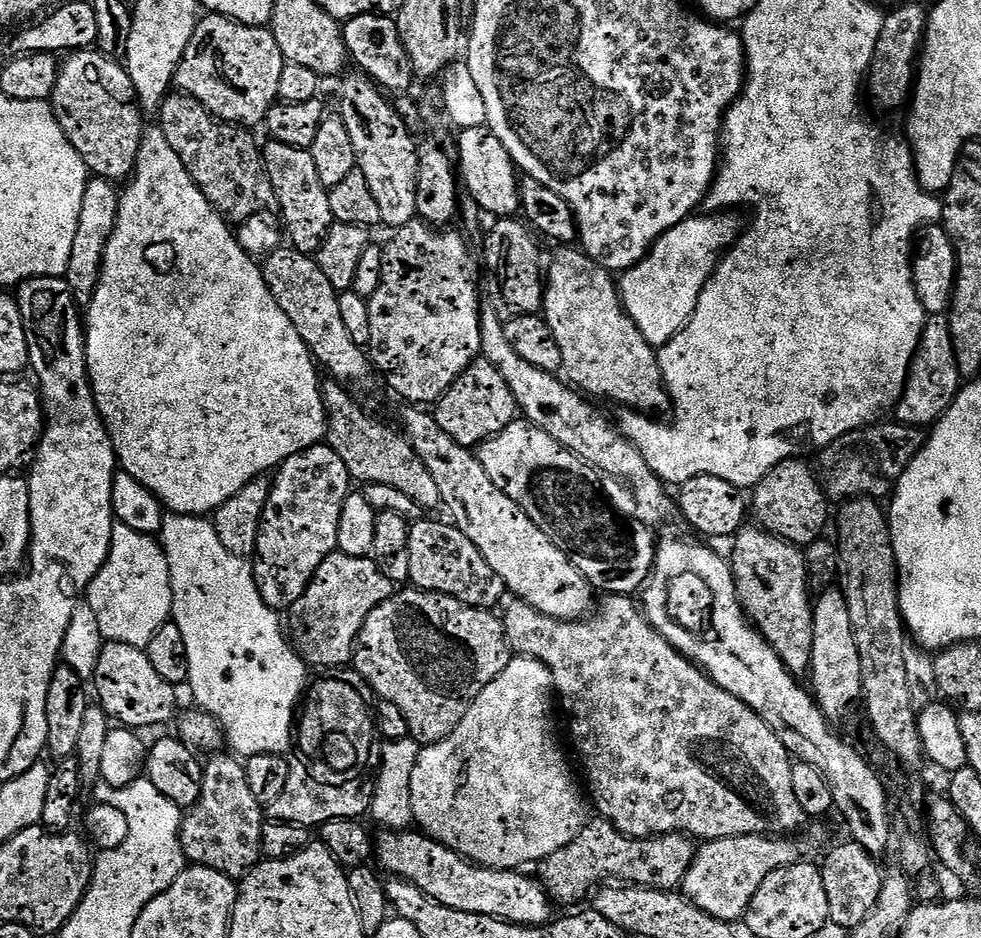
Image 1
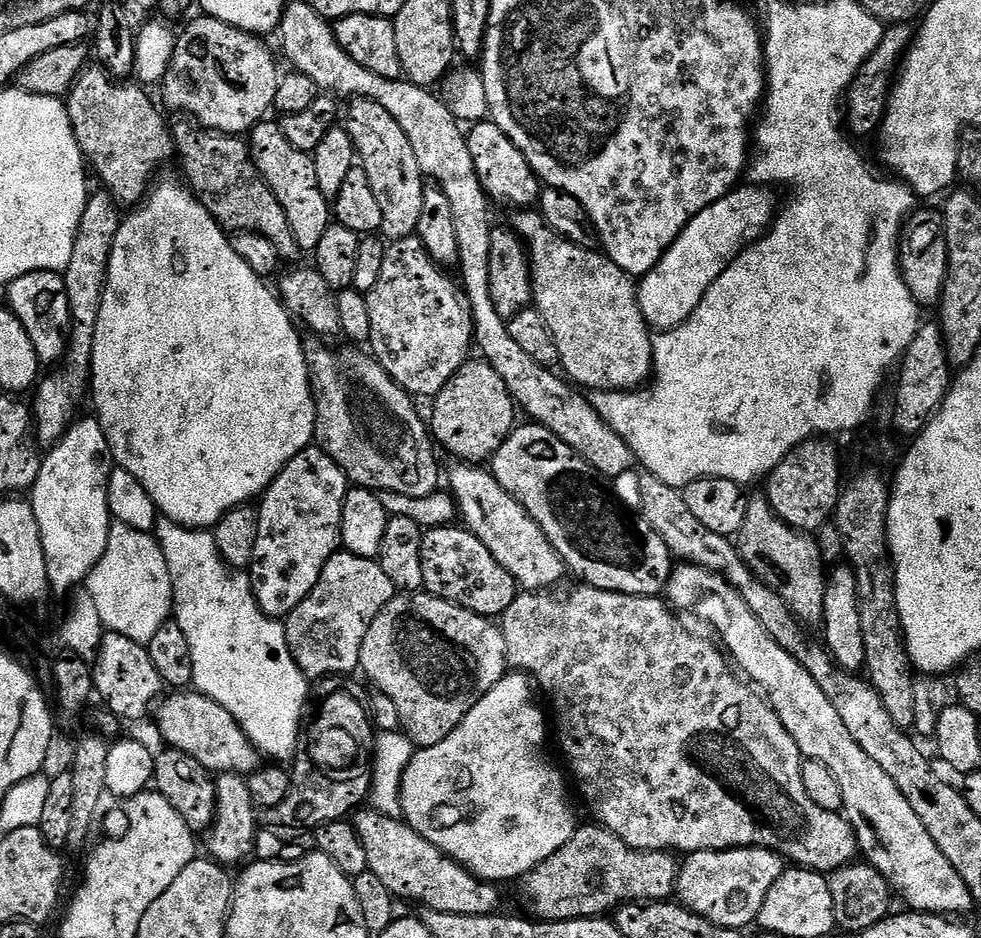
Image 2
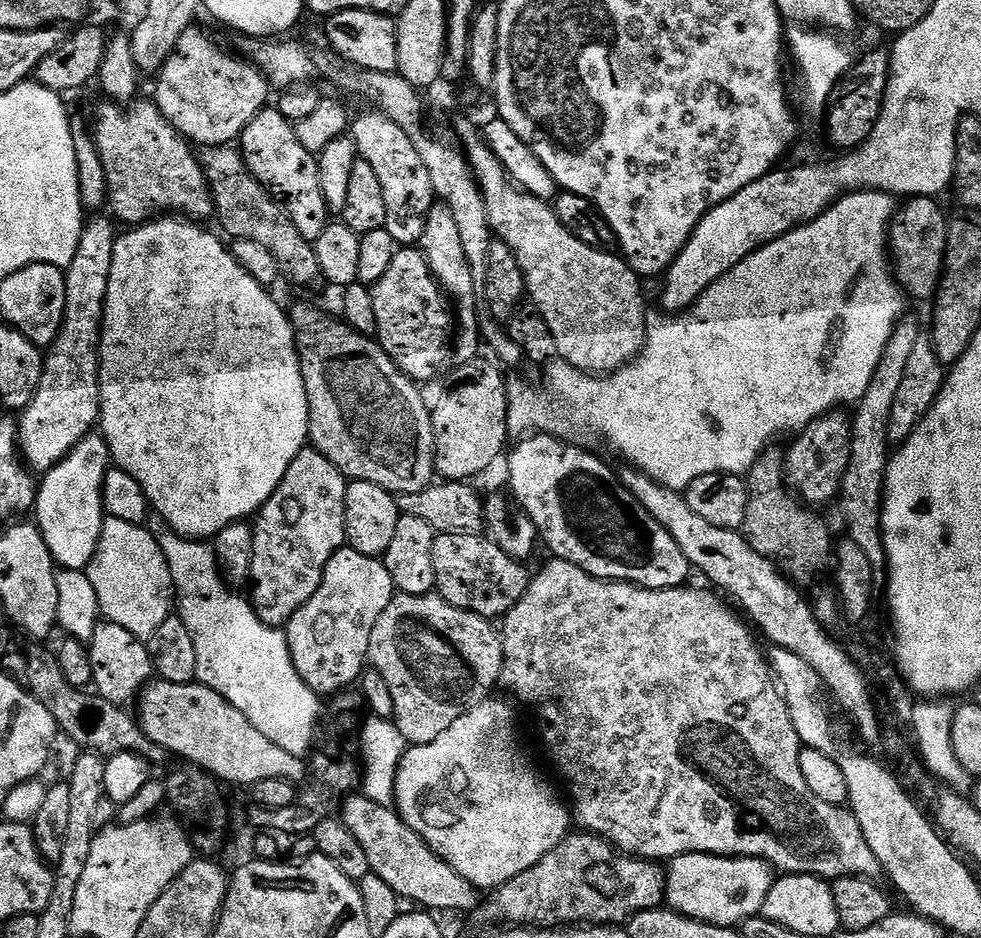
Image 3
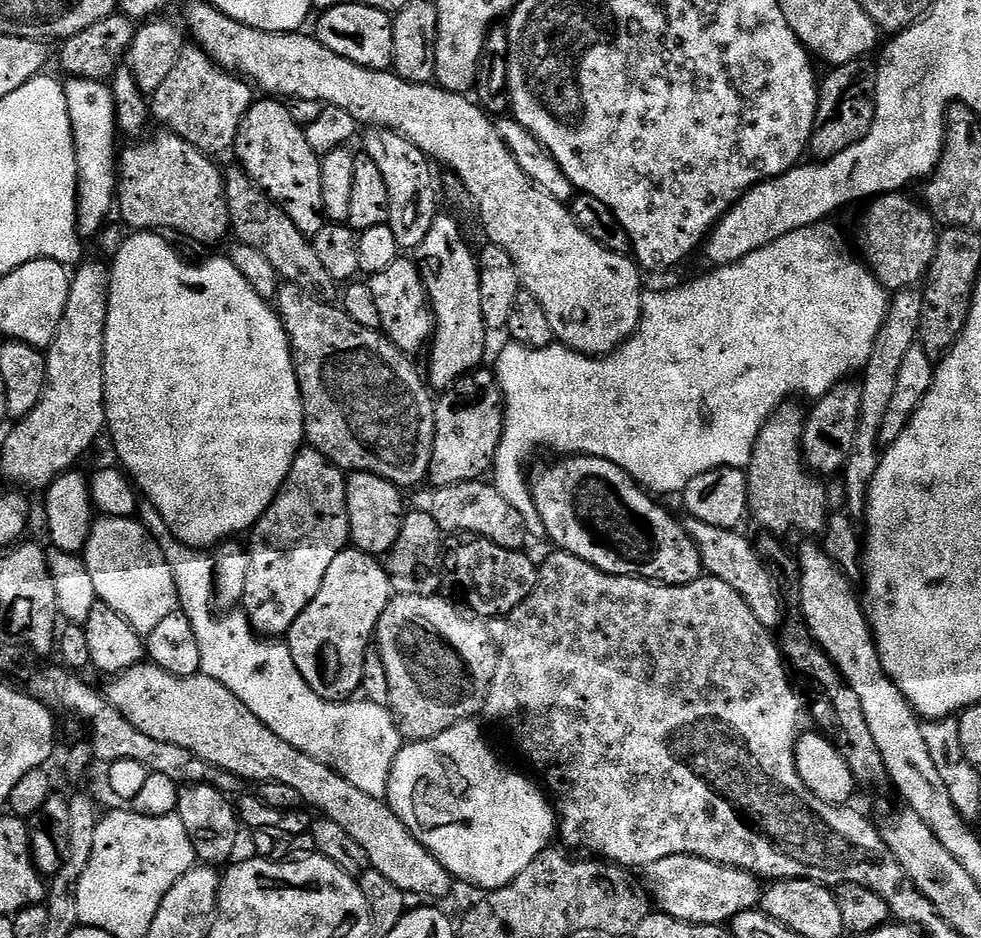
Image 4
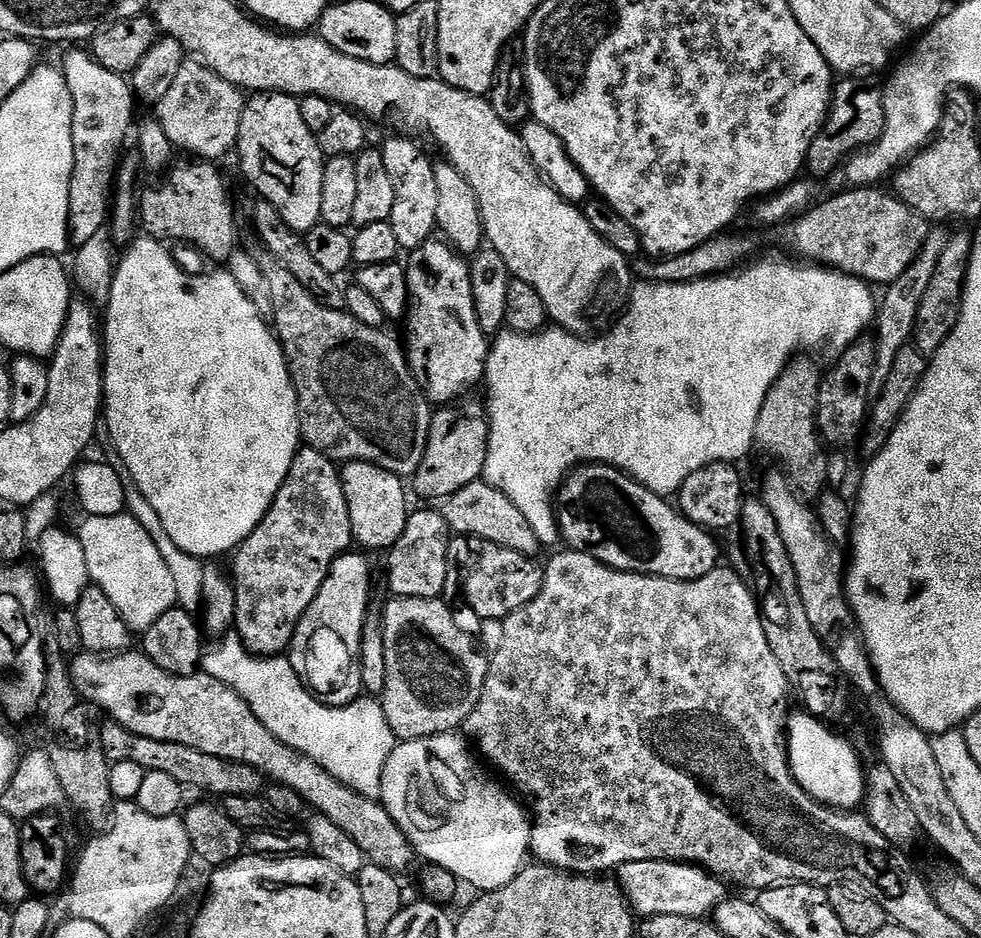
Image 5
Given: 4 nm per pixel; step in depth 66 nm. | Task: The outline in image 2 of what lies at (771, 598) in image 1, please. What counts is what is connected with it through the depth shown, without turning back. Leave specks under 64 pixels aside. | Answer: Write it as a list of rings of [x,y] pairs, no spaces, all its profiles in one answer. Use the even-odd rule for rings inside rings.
[[[753,495],[748,501],[742,530],[736,533],[734,543],[746,566],[750,566],[761,582],[769,584],[789,604],[801,625],[819,625],[823,621],[826,563],[815,535],[792,528],[763,495]]]

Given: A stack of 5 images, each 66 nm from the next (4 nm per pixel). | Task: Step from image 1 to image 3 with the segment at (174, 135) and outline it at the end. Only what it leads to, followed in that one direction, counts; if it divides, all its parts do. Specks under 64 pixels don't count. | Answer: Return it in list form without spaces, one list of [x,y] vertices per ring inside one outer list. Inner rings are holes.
[[[239,147],[206,148],[199,153],[199,158],[212,191],[212,201],[216,207],[215,219],[220,219],[224,227],[223,235],[232,240],[250,238],[270,250],[285,281],[289,280],[300,288],[316,288],[322,284],[324,275],[318,266],[318,254],[313,241],[298,234],[294,222],[290,222],[288,211],[252,177]]]

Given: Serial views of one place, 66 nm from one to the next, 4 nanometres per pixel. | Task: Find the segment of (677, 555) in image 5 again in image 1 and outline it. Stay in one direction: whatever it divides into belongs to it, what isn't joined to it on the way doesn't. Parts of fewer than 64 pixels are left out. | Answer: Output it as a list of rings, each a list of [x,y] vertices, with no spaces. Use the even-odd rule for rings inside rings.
[[[518,418],[506,430],[502,430],[485,444],[481,444],[478,455],[486,474],[490,474],[490,482],[502,490],[518,506],[522,506],[528,515],[535,520],[537,526],[567,552],[572,564],[592,585],[593,589],[604,594],[636,594],[647,585],[655,567],[658,540],[653,529],[641,520],[628,516],[616,516],[616,508],[604,497],[604,484],[601,473],[582,457],[574,454],[566,446],[562,446],[546,430]]]

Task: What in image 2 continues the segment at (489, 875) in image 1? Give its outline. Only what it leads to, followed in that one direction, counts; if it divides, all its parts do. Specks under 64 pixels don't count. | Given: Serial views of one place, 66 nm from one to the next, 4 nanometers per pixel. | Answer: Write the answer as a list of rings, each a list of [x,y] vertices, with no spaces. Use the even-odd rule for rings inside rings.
[[[364,806],[355,813],[354,823],[362,846],[366,846],[368,871],[378,874],[392,892],[393,897],[417,900],[417,905],[433,908],[446,914],[491,916],[500,904],[500,892],[495,883],[479,880],[457,860],[451,860],[434,842],[422,838],[403,819],[387,816],[371,806]]]

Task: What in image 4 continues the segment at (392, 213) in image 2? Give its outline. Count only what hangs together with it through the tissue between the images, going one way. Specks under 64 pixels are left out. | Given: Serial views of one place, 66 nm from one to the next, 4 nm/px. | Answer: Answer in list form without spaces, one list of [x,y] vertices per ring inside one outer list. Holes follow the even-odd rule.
[[[374,128],[365,133],[363,151],[370,158],[374,158],[374,163],[378,165],[382,179],[386,182],[386,190],[390,192],[390,214],[387,224],[390,226],[390,230],[394,230],[394,238],[398,238],[398,246],[402,250],[414,250],[422,242],[422,238],[426,238],[426,233],[430,230],[430,222],[434,222],[434,218],[438,214],[438,208],[436,208],[438,184],[437,181],[436,184],[432,181],[433,165],[424,152],[418,150],[418,146],[414,146],[396,132],[390,132],[387,128]]]

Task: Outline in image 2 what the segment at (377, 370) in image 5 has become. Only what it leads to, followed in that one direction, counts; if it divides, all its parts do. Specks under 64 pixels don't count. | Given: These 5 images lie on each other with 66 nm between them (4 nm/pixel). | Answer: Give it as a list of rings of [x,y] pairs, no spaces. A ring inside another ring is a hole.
[[[320,338],[304,340],[304,357],[308,363],[312,397],[316,403],[315,443],[326,454],[330,454],[334,462],[338,462],[349,485],[371,488],[377,493],[410,494],[410,498],[422,498],[437,491],[442,484],[442,468],[440,472],[436,465],[437,449],[425,417],[423,420],[416,409],[417,401],[409,396],[406,389],[392,381],[390,374],[386,374],[371,351],[360,346],[331,348],[328,344],[331,343]]]

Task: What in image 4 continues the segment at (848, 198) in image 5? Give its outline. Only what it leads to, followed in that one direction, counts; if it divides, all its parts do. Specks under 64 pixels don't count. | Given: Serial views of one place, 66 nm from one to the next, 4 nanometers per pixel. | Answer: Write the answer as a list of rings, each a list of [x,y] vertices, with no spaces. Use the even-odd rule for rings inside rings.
[[[887,192],[867,205],[868,213],[864,216],[863,259],[876,275],[876,281],[892,294],[917,287],[927,277],[940,241],[935,218],[916,200],[904,192]]]

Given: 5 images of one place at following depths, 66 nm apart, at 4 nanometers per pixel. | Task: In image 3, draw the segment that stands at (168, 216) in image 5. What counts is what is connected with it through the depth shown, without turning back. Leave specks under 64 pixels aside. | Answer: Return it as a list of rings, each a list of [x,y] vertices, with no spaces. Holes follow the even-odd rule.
[[[137,98],[127,106],[121,106],[111,102],[103,103],[104,104],[100,104],[96,108],[96,132],[94,128],[94,139],[96,141],[96,148],[100,151],[102,170],[106,170],[106,186],[108,187],[108,198],[106,204],[109,209],[112,207],[112,209],[110,209],[111,215],[115,217],[121,225],[128,224],[124,226],[139,226],[147,224],[153,214],[175,214],[177,217],[187,218],[193,222],[208,222],[204,221],[208,219],[211,221],[216,207],[212,201],[212,191],[208,185],[208,179],[200,165],[199,155],[194,151],[193,145],[189,143],[189,141],[185,140],[184,137],[180,135],[180,131],[178,131],[178,129],[176,129],[163,114],[161,114],[160,107],[151,99],[143,100],[143,98]]]

